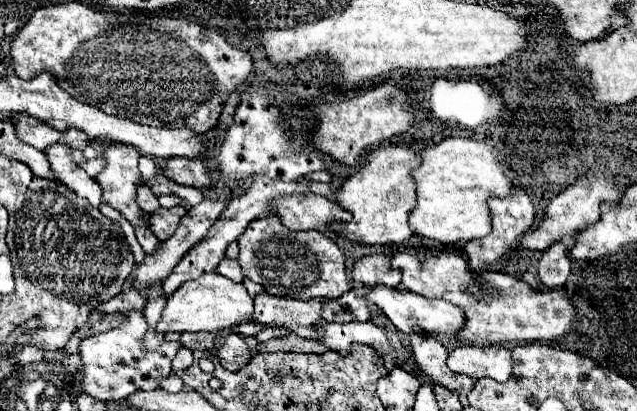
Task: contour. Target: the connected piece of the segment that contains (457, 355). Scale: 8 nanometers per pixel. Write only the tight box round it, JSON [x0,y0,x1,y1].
[449,345,513,383]

